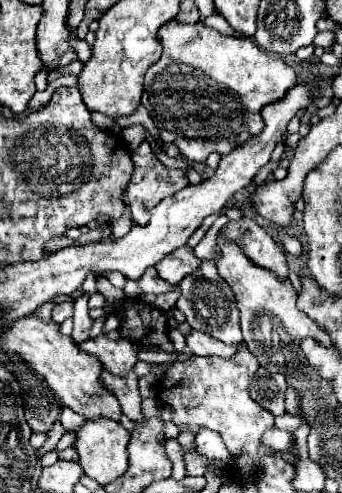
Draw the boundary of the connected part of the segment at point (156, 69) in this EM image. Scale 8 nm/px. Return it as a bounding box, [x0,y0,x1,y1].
[142,19,296,163]

